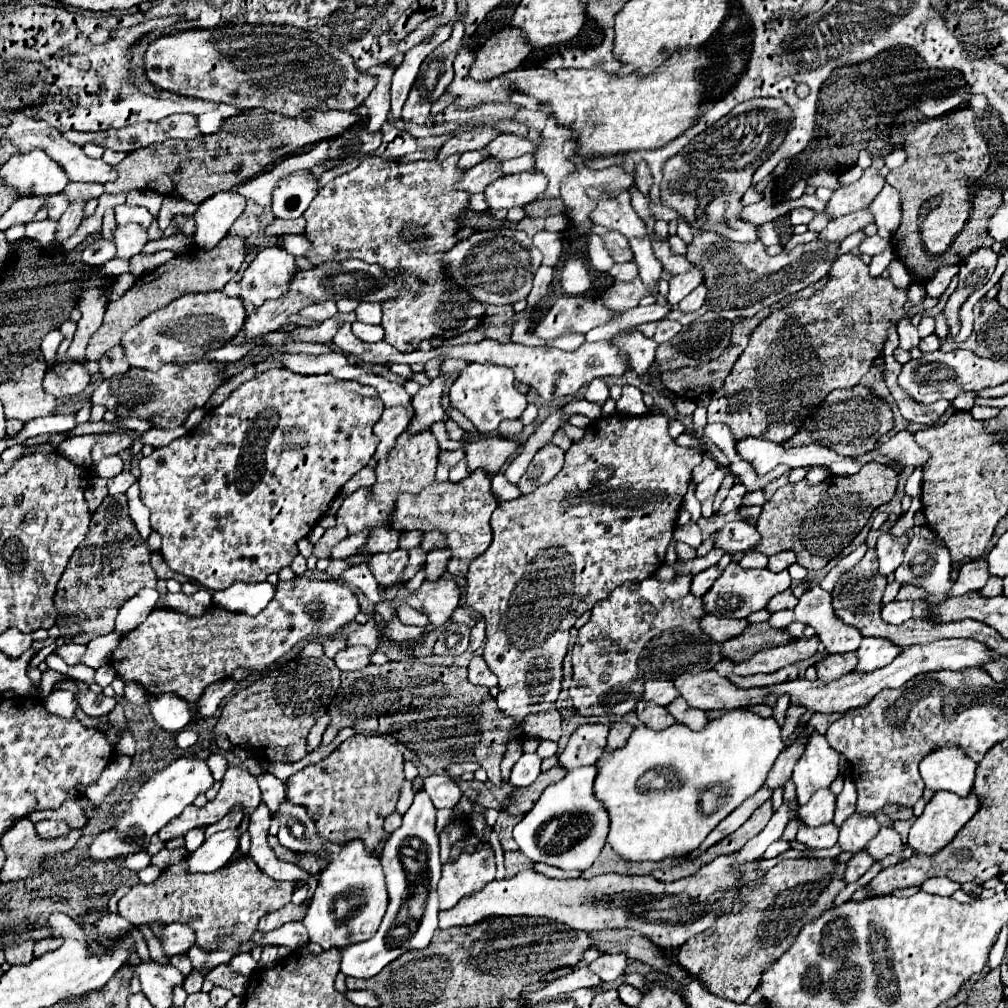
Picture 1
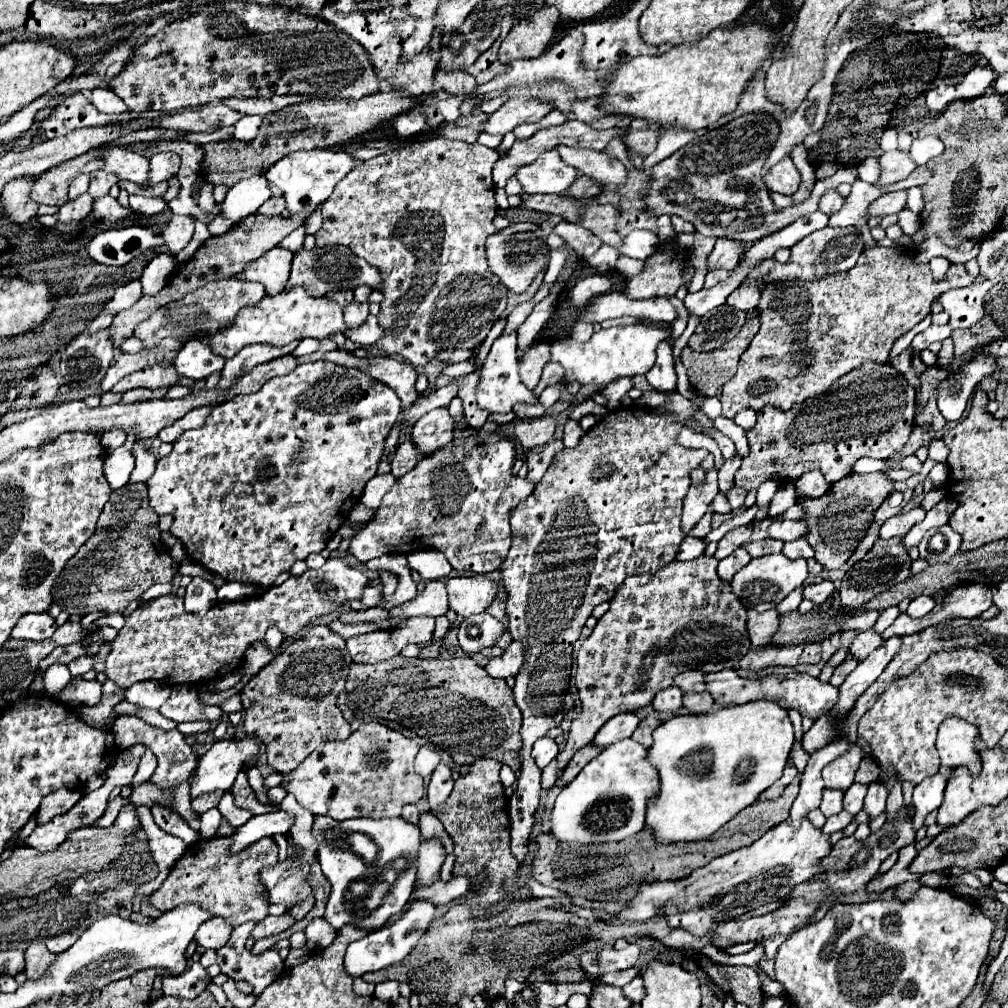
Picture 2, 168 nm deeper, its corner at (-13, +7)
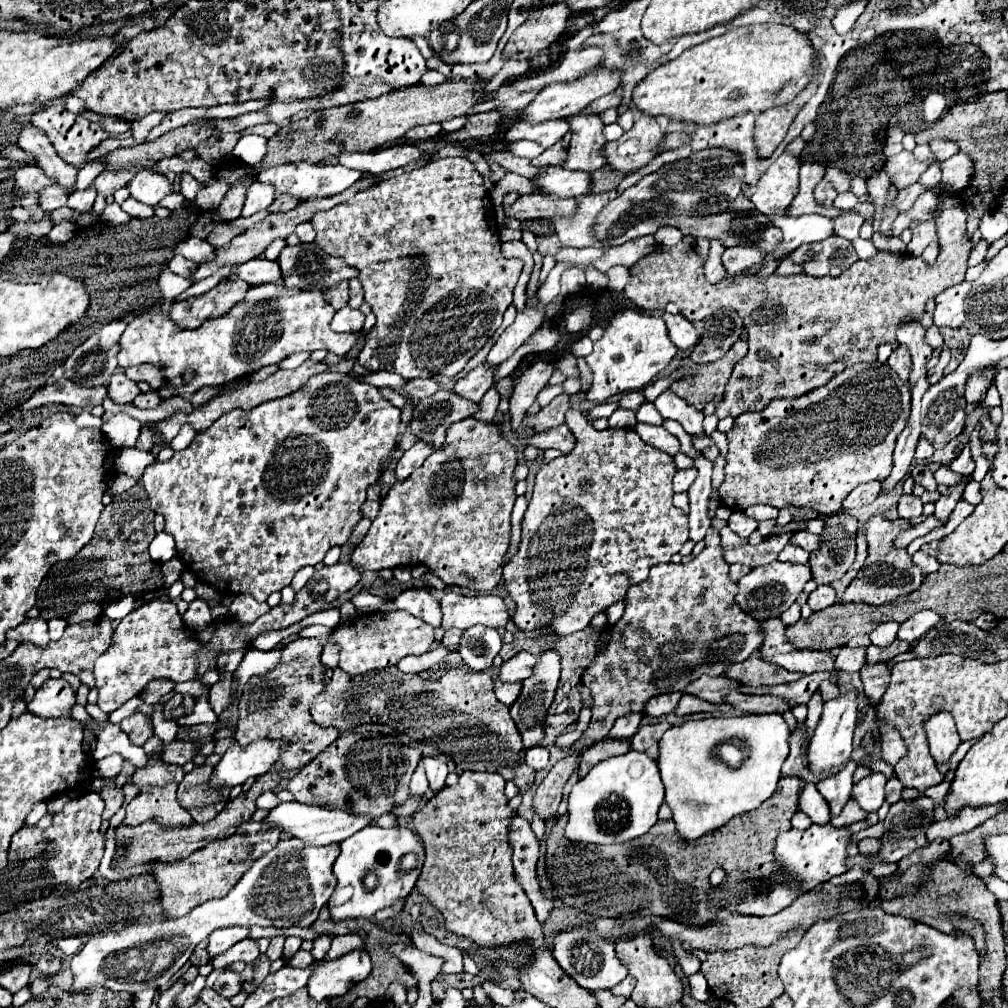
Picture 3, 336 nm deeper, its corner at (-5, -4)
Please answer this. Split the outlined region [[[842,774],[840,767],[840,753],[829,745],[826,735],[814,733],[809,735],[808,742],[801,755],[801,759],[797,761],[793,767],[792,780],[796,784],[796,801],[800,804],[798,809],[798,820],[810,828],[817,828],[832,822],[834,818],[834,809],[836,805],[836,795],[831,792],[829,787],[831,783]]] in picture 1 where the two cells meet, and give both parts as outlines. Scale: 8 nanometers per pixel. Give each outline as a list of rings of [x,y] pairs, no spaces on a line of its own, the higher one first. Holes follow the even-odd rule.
[[[809,735],[801,759],[793,767],[796,801],[800,805],[807,804],[815,792],[829,789],[841,774],[840,753],[829,745],[826,735]]]
[[[819,789],[807,804],[800,805],[798,820],[810,828],[817,828],[832,822],[836,795],[830,789]]]

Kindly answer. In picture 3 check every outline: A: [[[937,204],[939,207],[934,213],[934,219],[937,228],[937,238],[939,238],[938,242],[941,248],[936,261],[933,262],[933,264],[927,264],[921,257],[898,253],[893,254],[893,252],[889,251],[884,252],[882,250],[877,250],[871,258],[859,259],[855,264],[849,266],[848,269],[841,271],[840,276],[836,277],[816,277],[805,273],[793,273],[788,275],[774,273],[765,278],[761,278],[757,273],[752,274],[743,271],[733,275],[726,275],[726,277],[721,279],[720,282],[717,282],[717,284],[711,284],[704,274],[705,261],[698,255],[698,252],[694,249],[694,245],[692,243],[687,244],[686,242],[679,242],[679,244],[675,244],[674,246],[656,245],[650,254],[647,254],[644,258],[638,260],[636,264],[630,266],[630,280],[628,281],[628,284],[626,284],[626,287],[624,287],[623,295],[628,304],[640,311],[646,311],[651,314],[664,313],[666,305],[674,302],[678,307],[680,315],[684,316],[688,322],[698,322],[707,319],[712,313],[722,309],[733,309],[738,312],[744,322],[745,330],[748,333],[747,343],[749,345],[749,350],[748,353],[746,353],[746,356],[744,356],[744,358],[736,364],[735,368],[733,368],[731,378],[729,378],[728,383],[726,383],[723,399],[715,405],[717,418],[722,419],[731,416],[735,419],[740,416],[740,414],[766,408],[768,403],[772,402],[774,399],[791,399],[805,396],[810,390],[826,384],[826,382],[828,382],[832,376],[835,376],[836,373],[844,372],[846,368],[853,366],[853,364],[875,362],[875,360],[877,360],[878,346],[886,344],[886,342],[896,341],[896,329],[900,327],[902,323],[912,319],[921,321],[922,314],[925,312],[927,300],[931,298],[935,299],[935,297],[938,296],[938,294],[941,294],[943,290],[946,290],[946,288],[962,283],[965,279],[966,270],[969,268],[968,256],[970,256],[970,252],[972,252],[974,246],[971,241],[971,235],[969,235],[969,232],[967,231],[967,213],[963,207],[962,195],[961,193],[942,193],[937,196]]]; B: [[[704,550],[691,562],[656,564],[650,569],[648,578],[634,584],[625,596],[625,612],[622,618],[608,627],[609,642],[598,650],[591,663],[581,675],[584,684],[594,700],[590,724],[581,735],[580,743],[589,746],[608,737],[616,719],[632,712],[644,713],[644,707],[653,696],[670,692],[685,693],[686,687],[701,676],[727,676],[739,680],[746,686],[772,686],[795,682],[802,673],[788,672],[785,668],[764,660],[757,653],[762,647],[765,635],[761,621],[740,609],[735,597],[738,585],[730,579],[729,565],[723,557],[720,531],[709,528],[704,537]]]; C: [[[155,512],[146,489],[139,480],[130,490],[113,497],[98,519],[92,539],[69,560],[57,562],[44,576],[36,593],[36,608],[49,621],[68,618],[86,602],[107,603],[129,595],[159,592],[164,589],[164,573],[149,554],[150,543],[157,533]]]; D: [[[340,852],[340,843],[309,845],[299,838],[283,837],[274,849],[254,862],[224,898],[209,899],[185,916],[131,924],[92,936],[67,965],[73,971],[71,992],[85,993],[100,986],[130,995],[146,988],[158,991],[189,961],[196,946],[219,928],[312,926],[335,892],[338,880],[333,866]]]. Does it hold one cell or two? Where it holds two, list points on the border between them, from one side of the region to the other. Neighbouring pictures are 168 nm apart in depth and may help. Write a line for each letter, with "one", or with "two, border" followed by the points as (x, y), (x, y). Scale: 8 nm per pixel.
A: one
B: two, border (756, 653), (751, 654), (742, 661), (733, 663), (724, 672), (725, 674)
C: one
D: one

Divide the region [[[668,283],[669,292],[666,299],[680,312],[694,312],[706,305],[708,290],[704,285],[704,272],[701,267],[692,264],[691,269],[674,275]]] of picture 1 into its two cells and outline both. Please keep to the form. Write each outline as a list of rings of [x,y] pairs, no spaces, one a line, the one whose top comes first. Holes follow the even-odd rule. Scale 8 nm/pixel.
[[[694,264],[691,265],[691,269],[687,272],[682,272],[681,274],[674,275],[674,277],[668,282],[669,292],[666,299],[668,303],[676,307],[685,296],[695,290],[697,286],[704,283],[704,272],[701,267]]]
[[[704,283],[697,286],[695,290],[691,291],[688,296],[685,296],[679,304],[676,304],[677,309],[683,313],[694,312],[694,310],[699,310],[703,305],[706,305],[706,294],[707,288]]]

